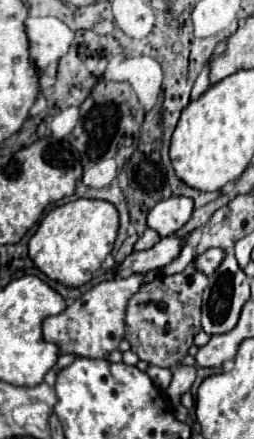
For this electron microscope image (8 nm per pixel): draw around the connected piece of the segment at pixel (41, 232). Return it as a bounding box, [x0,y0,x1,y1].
[28,198,118,288]

